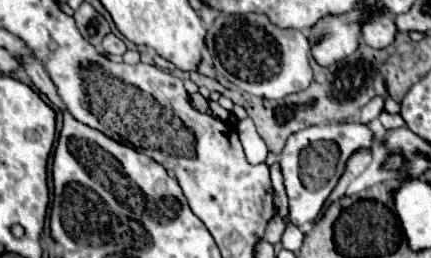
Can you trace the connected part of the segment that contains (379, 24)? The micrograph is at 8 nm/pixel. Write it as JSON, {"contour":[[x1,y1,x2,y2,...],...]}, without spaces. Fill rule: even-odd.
{"contour":[[379,16,379,20,367,20,363,24,363,42,371,48,387,48,397,34,397,26,393,18]]}

